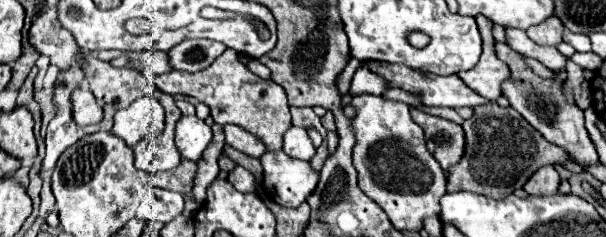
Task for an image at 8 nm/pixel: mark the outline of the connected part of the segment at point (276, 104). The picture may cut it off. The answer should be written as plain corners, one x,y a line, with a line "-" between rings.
228,48
212,68
200,70
200,72
168,72
160,74
154,78
154,84
166,92
166,94
184,94
184,96
194,96
196,100
204,102
210,106
212,118
216,124
240,124
246,130
252,130
270,152
280,152
282,150
282,138
286,130
292,126
290,124
290,106
286,100
284,88
280,84
274,84
272,80
262,80
256,74
252,74
246,66
238,62
238,53
232,48

